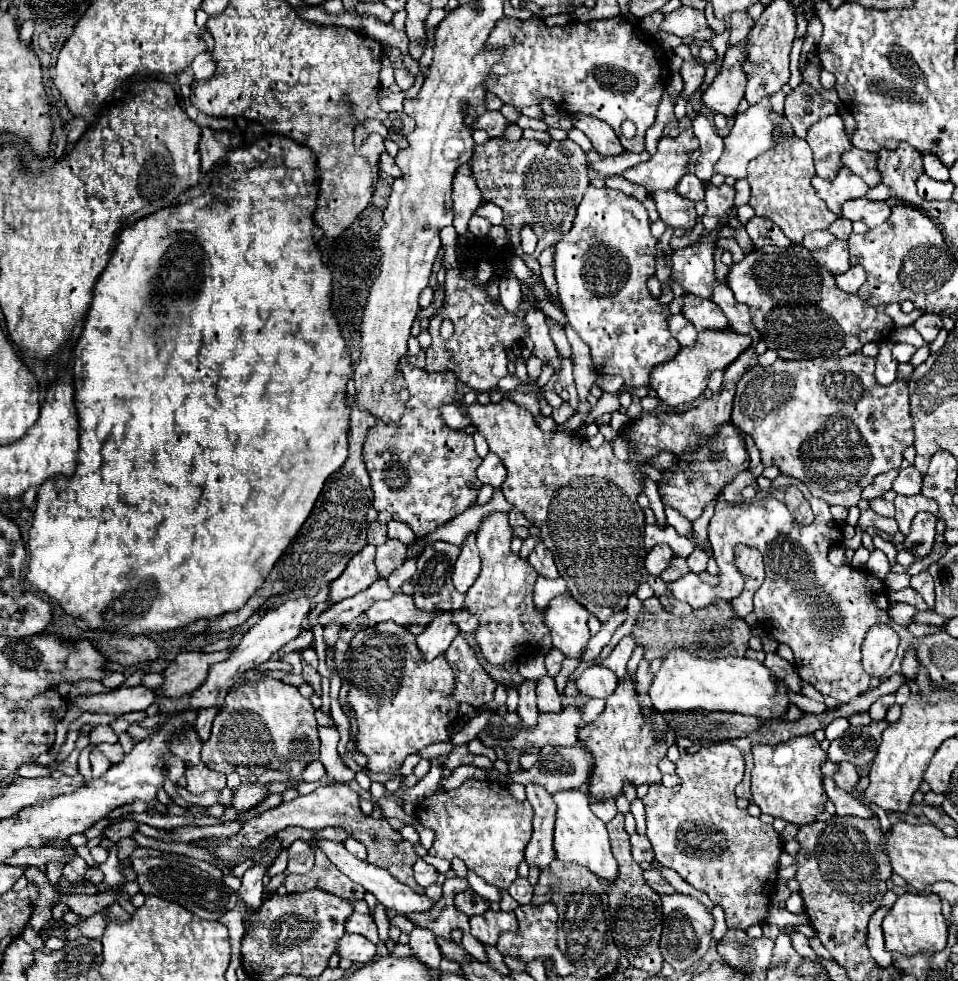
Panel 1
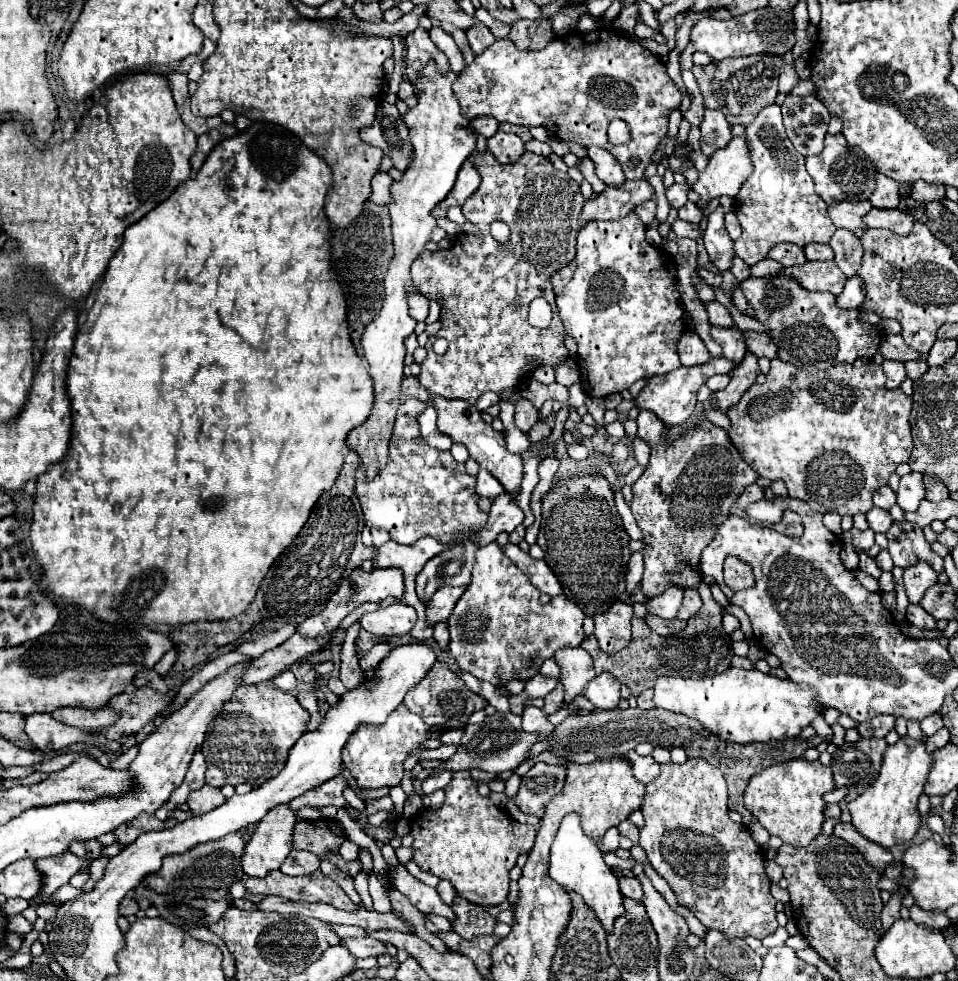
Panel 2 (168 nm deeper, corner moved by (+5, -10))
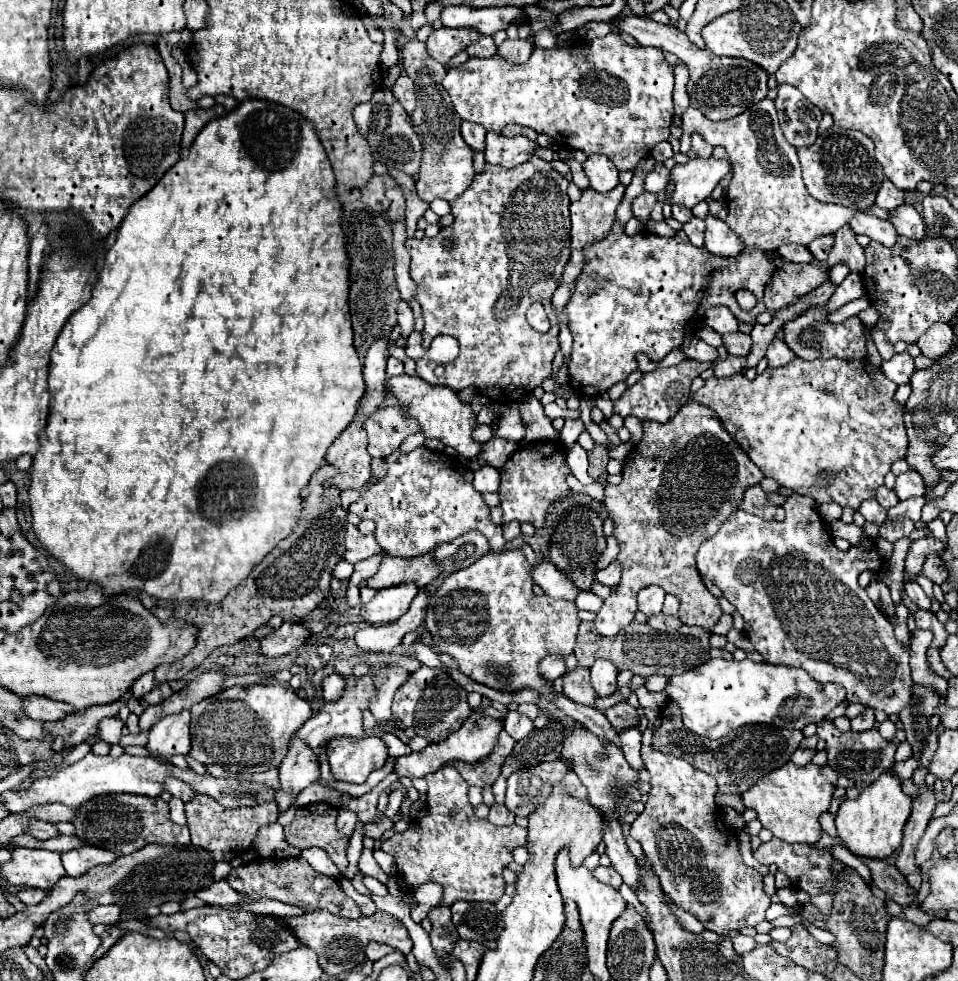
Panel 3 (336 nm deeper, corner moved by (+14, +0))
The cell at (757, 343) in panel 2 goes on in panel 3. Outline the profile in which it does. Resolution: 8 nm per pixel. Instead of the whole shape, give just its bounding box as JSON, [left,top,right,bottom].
[766,338,792,366]

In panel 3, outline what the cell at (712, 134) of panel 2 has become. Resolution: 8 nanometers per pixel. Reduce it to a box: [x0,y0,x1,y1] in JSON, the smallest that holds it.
[688,134,714,158]

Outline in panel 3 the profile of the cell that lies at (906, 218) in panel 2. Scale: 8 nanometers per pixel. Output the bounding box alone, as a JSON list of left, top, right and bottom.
[890,204,926,240]

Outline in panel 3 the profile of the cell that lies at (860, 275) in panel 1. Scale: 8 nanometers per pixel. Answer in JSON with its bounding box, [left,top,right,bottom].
[828,272,864,310]

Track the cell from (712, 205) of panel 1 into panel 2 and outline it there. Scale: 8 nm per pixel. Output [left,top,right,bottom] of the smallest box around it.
[705,206,735,272]

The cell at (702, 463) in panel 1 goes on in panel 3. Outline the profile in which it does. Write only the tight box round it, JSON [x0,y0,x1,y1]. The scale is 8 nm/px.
[596,400,764,636]

